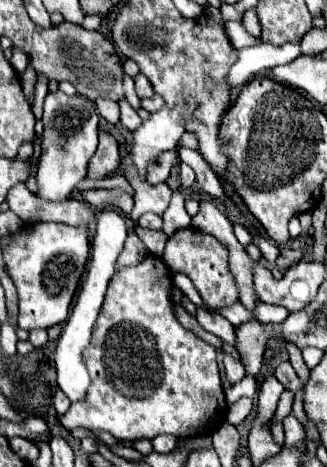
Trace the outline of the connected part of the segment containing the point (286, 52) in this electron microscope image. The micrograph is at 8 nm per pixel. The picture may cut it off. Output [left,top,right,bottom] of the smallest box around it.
[227,43,301,87]

